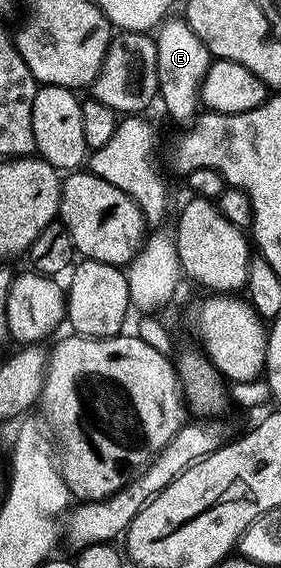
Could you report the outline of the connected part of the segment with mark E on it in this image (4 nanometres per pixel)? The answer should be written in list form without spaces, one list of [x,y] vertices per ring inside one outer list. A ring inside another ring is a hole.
[[[164,19],[154,33],[157,46],[157,78],[159,79],[158,99],[161,104],[163,100],[168,114],[173,119],[191,122],[196,119],[197,113],[200,111],[199,88],[203,84],[213,57],[211,51],[205,46],[205,42],[201,42],[201,38],[197,38],[197,34],[193,34],[186,19],[171,19]]]

